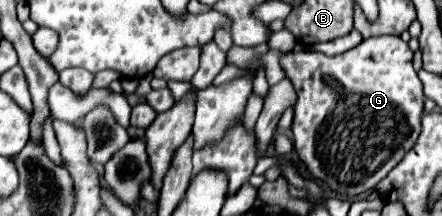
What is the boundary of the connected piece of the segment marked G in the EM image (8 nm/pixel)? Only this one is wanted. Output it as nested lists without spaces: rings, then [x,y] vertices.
[[[378,36],[378,38],[368,38],[362,40],[356,48],[338,54],[338,56],[324,56],[320,52],[314,50],[306,50],[306,54],[294,54],[294,52],[286,52],[280,56],[282,60],[282,70],[286,72],[286,76],[292,80],[296,92],[298,92],[298,100],[294,104],[294,122],[292,122],[292,134],[294,134],[294,150],[300,158],[300,162],[306,166],[306,170],[310,172],[310,176],[318,182],[324,182],[326,186],[330,186],[330,190],[344,194],[346,198],[356,198],[368,190],[372,190],[404,156],[406,152],[410,152],[410,148],[414,148],[418,136],[420,136],[420,116],[424,110],[424,94],[422,94],[422,82],[412,66],[412,50],[408,48],[408,44],[398,38],[398,36]]]

